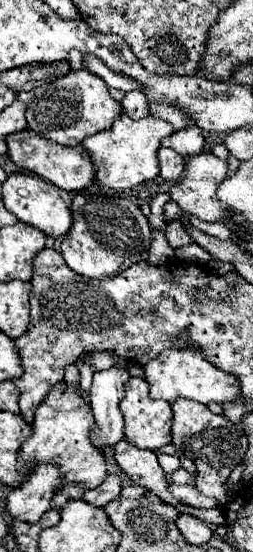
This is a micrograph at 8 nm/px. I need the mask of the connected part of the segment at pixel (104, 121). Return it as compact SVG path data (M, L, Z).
M84 69L72 71L66 77L58 77L54 83L46 87L16 93L16 97L28 105L28 129L42 133L46 139L52 139L62 145L78 145L86 137L110 129L114 121L122 115L122 107L118 101L112 99L106 83Z

